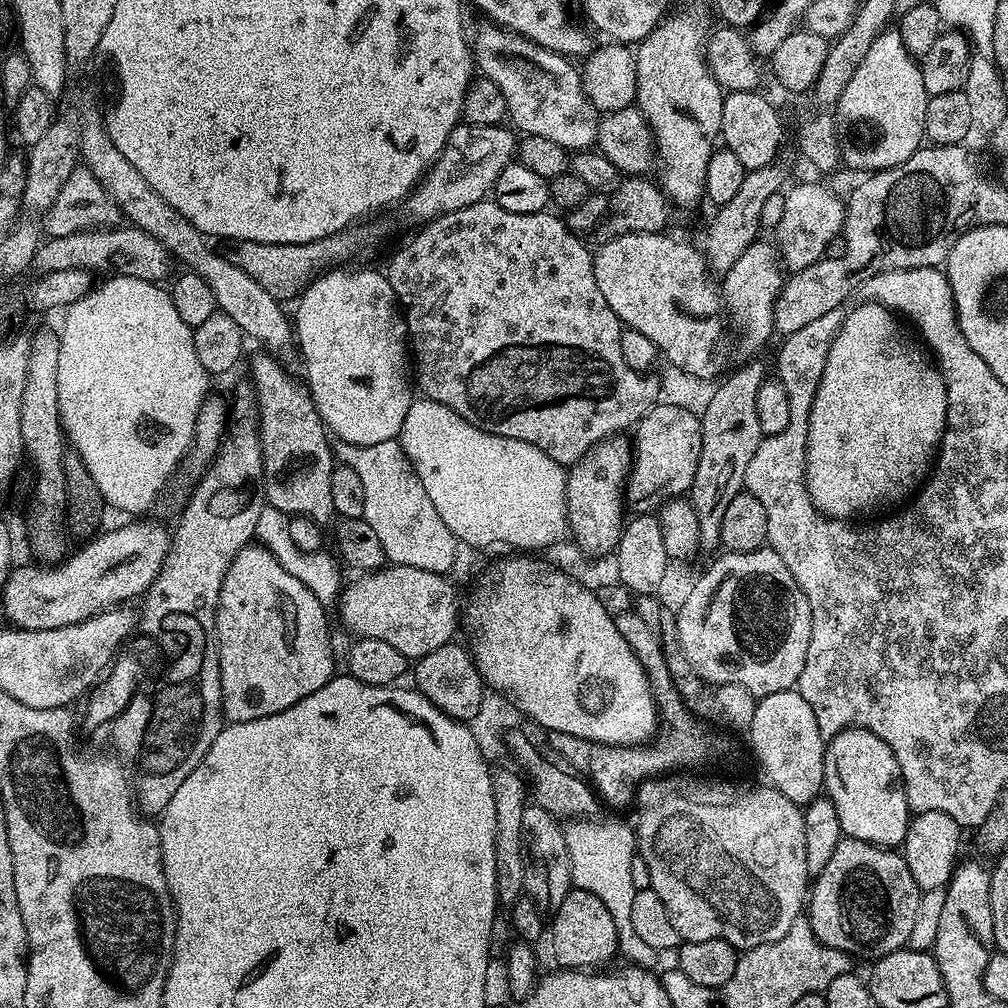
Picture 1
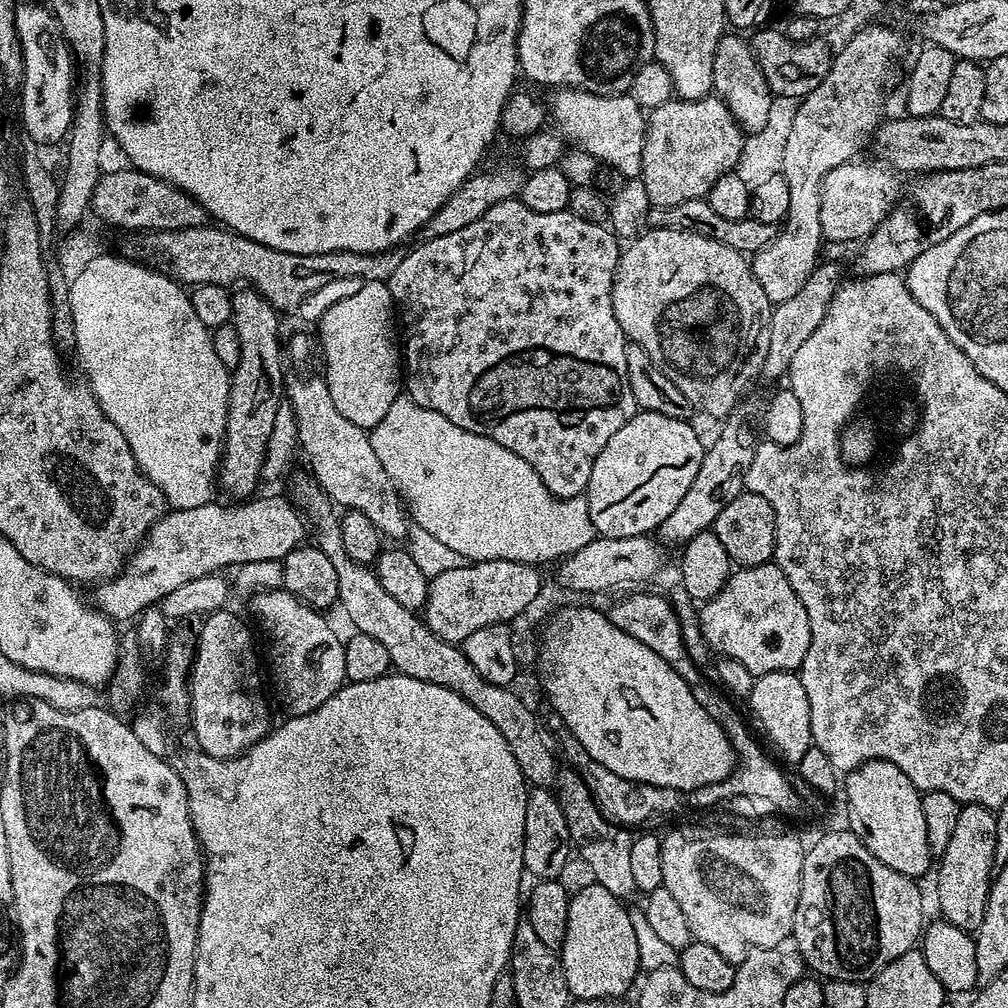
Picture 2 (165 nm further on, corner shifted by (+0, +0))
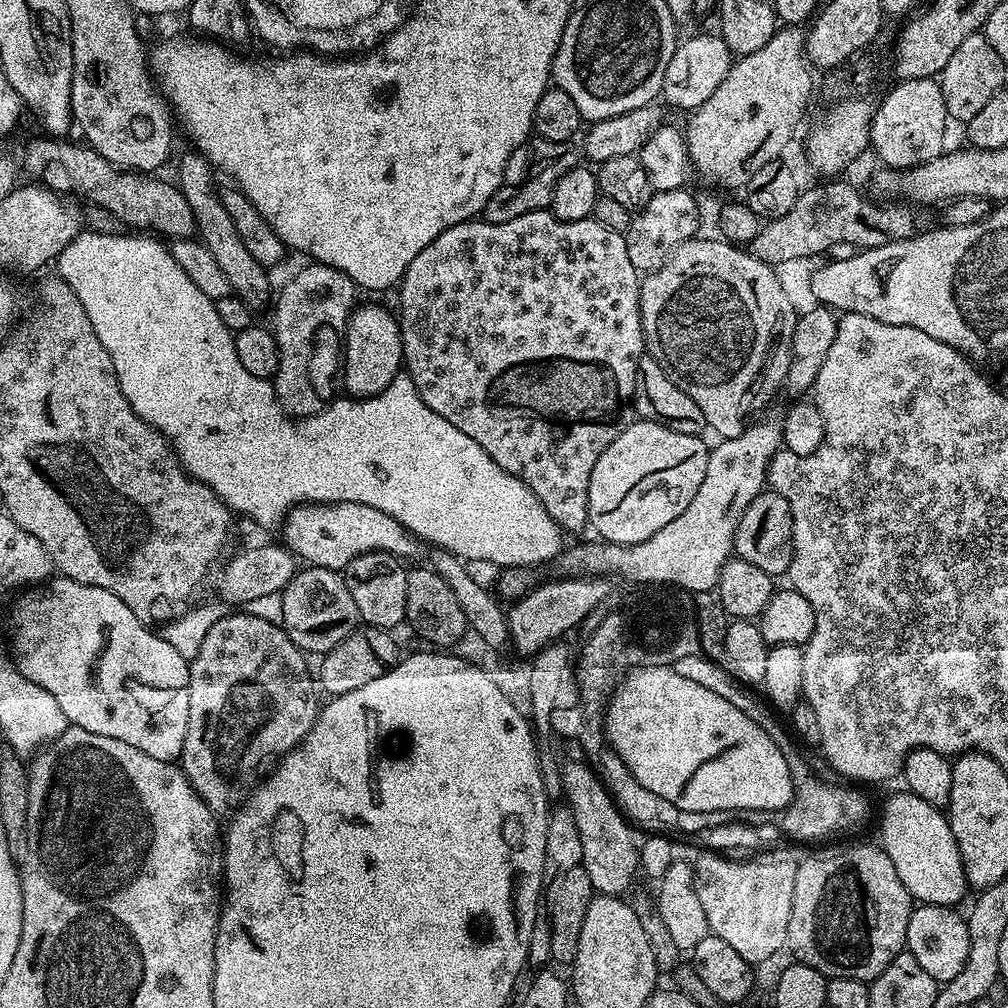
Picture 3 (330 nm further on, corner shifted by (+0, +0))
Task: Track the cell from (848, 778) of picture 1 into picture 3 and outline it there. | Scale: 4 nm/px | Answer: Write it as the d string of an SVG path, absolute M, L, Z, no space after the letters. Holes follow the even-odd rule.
M901 790L884 804L880 812L879 847L894 862L902 886L911 894L913 901L921 904L959 905L959 900L970 892L968 879L962 866L962 854L958 842L954 842L948 817L930 802L914 793Z

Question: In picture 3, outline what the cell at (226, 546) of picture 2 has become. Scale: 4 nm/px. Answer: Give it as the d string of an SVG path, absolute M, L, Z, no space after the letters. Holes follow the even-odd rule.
M358 502L306 504L291 513L282 525L283 547L305 565L340 572L354 558L367 552L388 552L391 556L416 556L422 544L390 514Z

